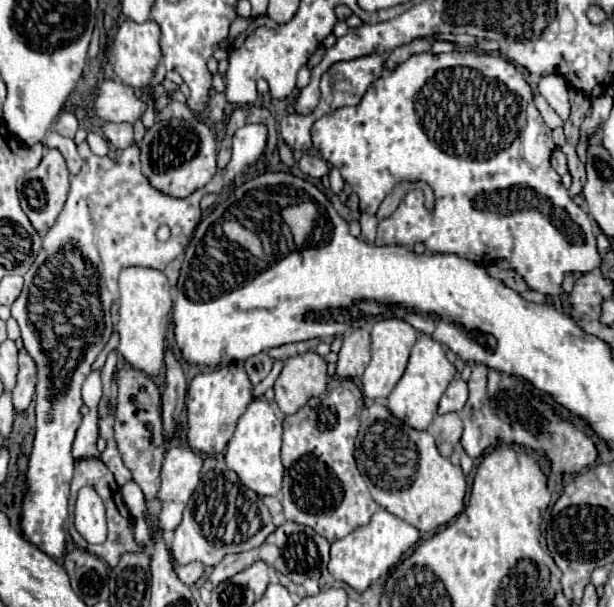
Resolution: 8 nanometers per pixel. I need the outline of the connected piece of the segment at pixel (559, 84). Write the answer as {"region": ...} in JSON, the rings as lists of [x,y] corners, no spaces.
{"region":[[[547,76],[539,82],[539,92],[541,96],[549,102],[549,106],[563,118],[569,118],[569,90],[567,90],[567,82],[563,76]]]}

